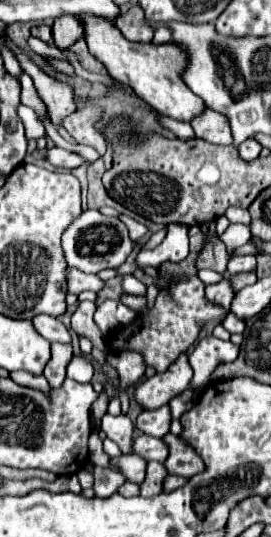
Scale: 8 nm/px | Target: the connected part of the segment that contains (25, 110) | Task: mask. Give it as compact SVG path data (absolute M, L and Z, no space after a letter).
M20 104L17 111L24 124L25 135L28 140L45 137L45 128L32 108Z

